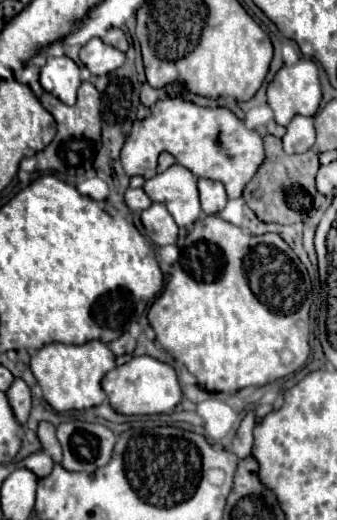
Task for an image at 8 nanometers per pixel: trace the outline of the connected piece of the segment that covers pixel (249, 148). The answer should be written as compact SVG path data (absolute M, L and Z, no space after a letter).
M179 98L159 100L143 122L135 122L131 138L127 138L121 150L121 164L127 176L155 176L157 156L169 152L177 164L191 170L197 178L213 178L223 182L229 198L241 198L243 186L255 176L255 170L263 162L263 142L255 130L245 128L227 108L201 108Z

